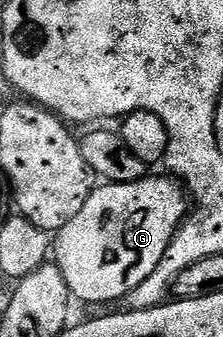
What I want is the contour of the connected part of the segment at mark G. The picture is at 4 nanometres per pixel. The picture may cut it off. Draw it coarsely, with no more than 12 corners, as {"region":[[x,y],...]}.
{"region":[[170,175],[104,183],[71,235],[71,295],[122,301],[183,225]]}

